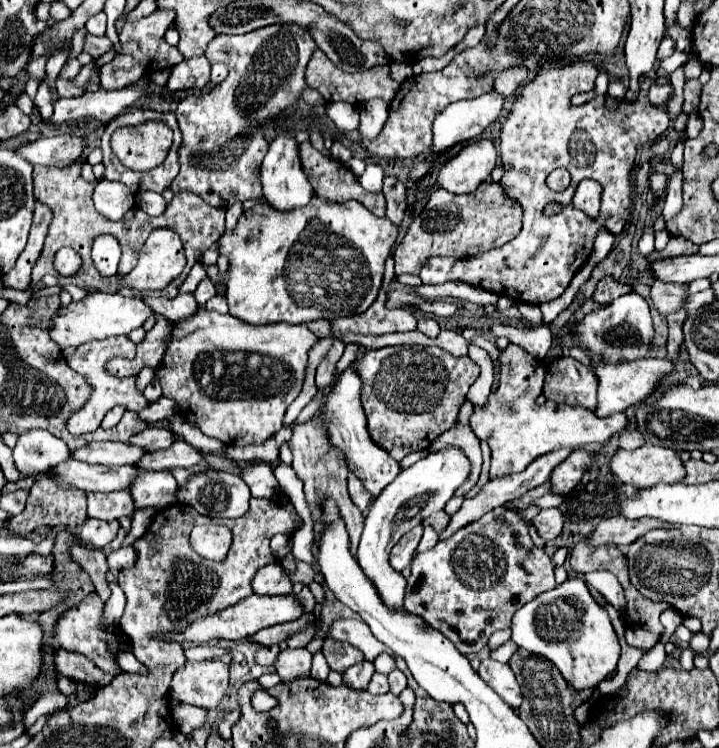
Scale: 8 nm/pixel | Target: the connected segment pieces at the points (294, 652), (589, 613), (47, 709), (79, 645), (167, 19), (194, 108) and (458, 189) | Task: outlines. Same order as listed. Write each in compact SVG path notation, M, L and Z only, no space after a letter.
M280 649L274 669L282 681L294 681L310 675L312 655L306 649Z
M580 577L566 579L562 585L536 595L528 605L520 607L512 619L512 641L552 661L574 689L596 687L616 669L620 657L620 643L610 617L606 609L594 601Z
M47 693L38 698L33 706L26 712L24 725L25 731L32 725L40 715L52 714L53 712L63 709L68 702L68 697L62 693Z
M90 593L82 603L74 605L72 609L68 609L68 611L64 611L60 615L60 619L56 621L56 627L54 627L54 639L56 639L56 643L60 647L86 655L96 667L104 669L104 673L118 675L120 667L116 663L116 653L120 649L124 649L126 643L122 643L122 633L116 633L116 631L106 633L106 631L102 631L102 627L100 627L102 609L104 609L104 601L96 593Z
M156 9L152 15L148 15L148 17L140 19L140 21L126 23L126 27L120 33L122 53L100 69L101 87L108 89L108 91L122 89L122 87L138 81L142 75L150 75L150 73L154 73L158 69L168 69L168 67L178 65L184 59L182 53L176 47L172 47L172 45L164 41L164 33L174 23L174 17L176 15L174 15L172 9Z
M276 23L246 35L216 35L206 49L210 63L228 63L230 73L224 83L202 97L188 97L178 103L176 119L184 137L180 147L180 173L172 181L172 191L192 191L212 207L228 207L236 201L262 197L256 169L260 167L268 143L262 137L264 123L276 119L282 109L300 99L304 69L316 43L308 29L296 23Z
M490 139L468 143L458 157L450 159L438 173L438 187L450 193L472 193L496 167L496 149Z

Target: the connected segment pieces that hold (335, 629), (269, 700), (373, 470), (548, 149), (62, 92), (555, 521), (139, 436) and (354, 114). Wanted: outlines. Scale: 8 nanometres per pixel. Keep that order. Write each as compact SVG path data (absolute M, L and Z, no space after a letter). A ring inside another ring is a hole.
M339 618L332 623L330 635L334 639L348 641L350 645L358 647L368 661L374 661L374 657L378 657L380 653L386 651L384 645L380 645L380 641L376 641L376 637L372 637L368 625L364 625L362 619Z
M256 691L254 697L252 697L252 707L258 711L258 713L266 713L270 709L274 709L278 705L278 701L274 697L270 697L266 691Z
M348 367L340 377L338 385L334 385L334 389L330 391L328 403L320 411L320 417L326 421L330 429L330 443L344 451L348 469L356 473L356 477L362 481L366 491L372 495L372 499L376 499L382 493L382 489L388 483L392 483L392 479L400 473L400 465L392 461L392 457L388 457L384 449L380 449L378 445L372 445L372 439L368 437L368 431L366 431L366 417L360 405L360 387L362 387L362 381L356 377L354 369Z
M574 59L564 67L540 69L532 81L518 89L500 135L500 159L504 167L500 185L506 197L516 199L522 207L522 231L514 241L490 253L478 253L468 259L430 257L420 269L422 283L438 285L460 279L520 303L540 305L564 293L574 273L588 261L598 229L606 229L614 237L622 235L634 207L632 173L636 169L636 149L664 135L670 119L662 107L614 99L610 95L596 95L590 103L574 107L570 103L572 95L594 91L596 75L592 61ZM576 133L586 133L586 141L576 141ZM556 167L568 169L572 177L568 189L562 193L546 185L546 177ZM584 179L594 179L602 185L602 211L596 219L572 205L574 191ZM550 201L560 203L562 209L554 217L544 217L544 207Z
M60 78L56 79L56 86L60 98L79 97L84 94L84 91L75 86L67 86L68 81Z
M544 509L530 523L536 527L538 535L544 541L550 541L550 539L558 537L562 531L562 513L558 509Z
M146 427L144 431L132 435L128 439L130 445L136 445L144 451L158 451L158 449L166 449L168 445L174 443L174 433L164 429L164 427Z
M330 103L326 105L328 117L344 131L358 129L358 109L352 103Z

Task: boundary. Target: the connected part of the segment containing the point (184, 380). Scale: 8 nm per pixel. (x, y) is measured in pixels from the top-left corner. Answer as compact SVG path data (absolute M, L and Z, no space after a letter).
M200 307L194 315L172 321L164 359L156 367L154 375L162 385L162 397L176 401L178 411L188 421L196 423L208 437L216 437L222 443L236 447L244 447L248 443L260 445L282 429L284 413L302 389L308 351L314 343L316 337L312 337L304 325L276 323L254 327L236 321L232 315L220 315Z

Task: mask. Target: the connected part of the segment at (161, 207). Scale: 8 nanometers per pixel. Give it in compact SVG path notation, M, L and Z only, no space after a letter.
M154 191L138 193L138 207L148 215L162 215L166 211L166 205L168 203L160 193L154 193Z

